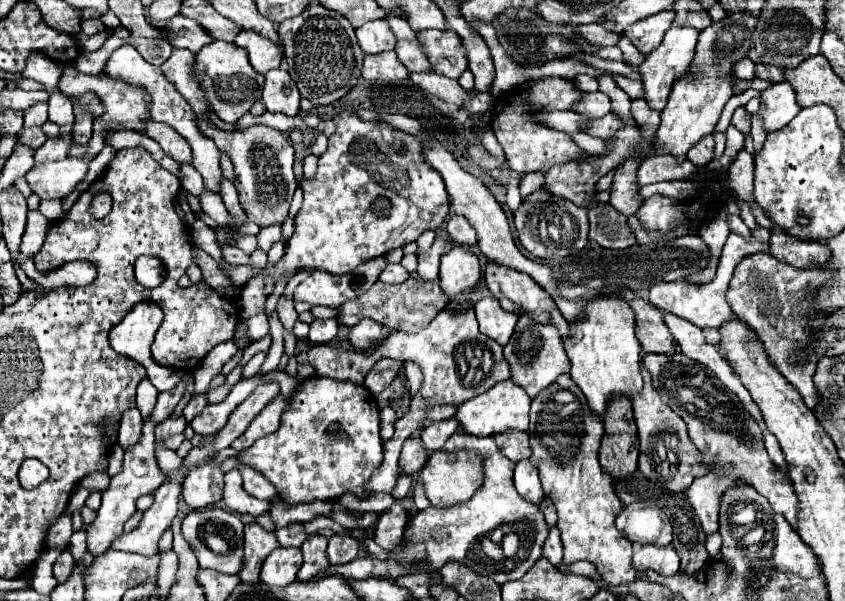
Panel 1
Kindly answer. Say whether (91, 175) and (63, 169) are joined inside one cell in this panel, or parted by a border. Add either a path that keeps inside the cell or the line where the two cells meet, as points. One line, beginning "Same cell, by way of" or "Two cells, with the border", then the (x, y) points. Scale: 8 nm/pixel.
Two cells, with the border (61, 199), (66, 198), (84, 179), (88, 171), (88, 163)

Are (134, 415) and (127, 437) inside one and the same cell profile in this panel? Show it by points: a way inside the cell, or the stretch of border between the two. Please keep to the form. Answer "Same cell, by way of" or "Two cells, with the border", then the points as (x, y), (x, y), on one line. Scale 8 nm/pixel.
Same cell, by way of (126, 419)

